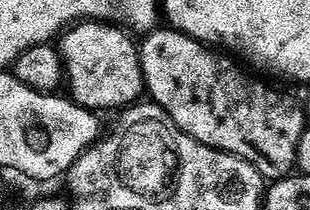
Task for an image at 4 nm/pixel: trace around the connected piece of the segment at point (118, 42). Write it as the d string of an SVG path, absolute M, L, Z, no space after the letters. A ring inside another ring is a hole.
M81 22L62 37L61 46L71 46L73 52L83 52L79 50L85 42L85 54L91 54L91 80L81 80L81 84L69 84L69 96L76 104L82 108L90 108L96 114L104 114L110 108L126 110L142 101L145 96L145 65L139 57L140 45L134 44L128 33L122 27L111 22Z

